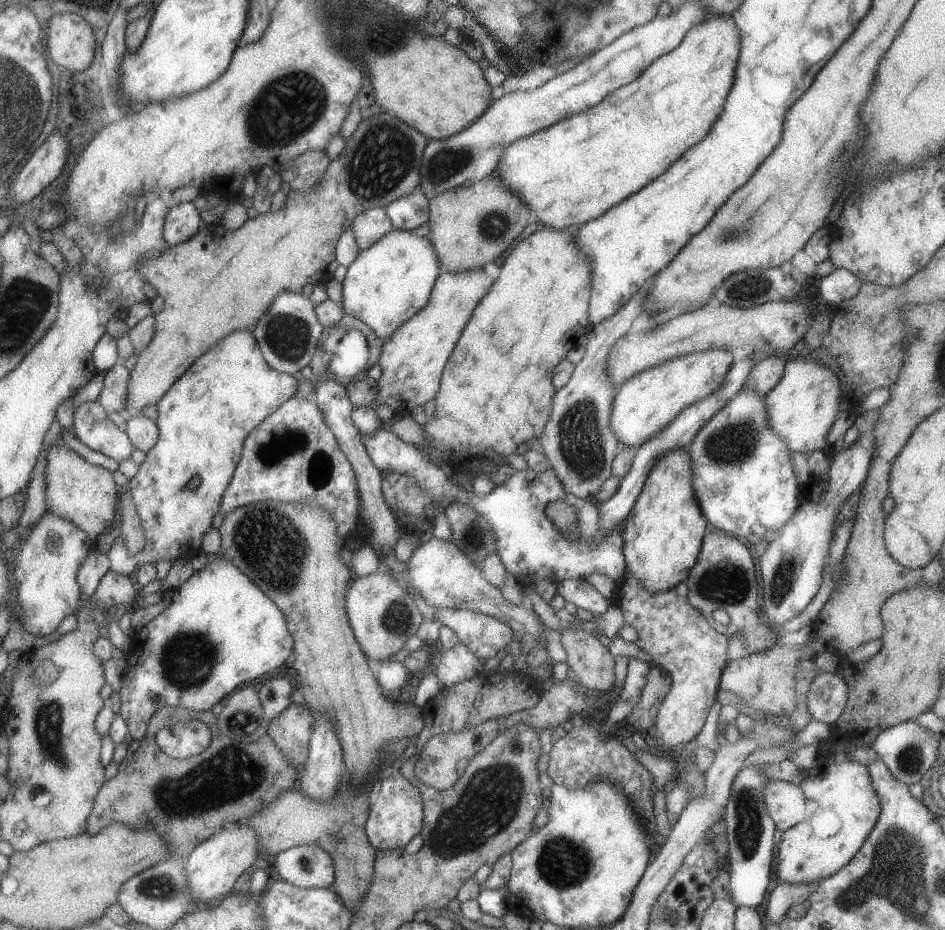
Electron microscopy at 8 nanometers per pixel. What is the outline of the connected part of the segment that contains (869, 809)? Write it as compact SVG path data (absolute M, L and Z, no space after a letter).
M849 759L809 769L798 785L805 804L804 818L783 831L775 874L779 881L801 884L821 881L851 861L875 826L881 806L866 766Z

